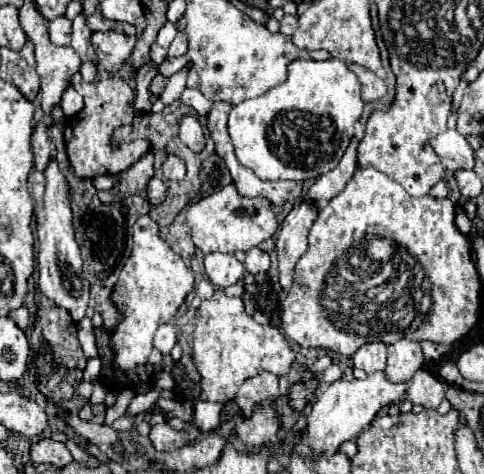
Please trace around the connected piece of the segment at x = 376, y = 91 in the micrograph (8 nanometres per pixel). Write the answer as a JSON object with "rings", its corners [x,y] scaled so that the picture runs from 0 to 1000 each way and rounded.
{"rings":[[[719,135],[723,148],[740,160],[744,177],[748,177],[748,211],[752,215],[781,215],[798,203],[798,173],[785,169],[773,152],[748,143],[748,139],[736,139],[736,135]]]}

